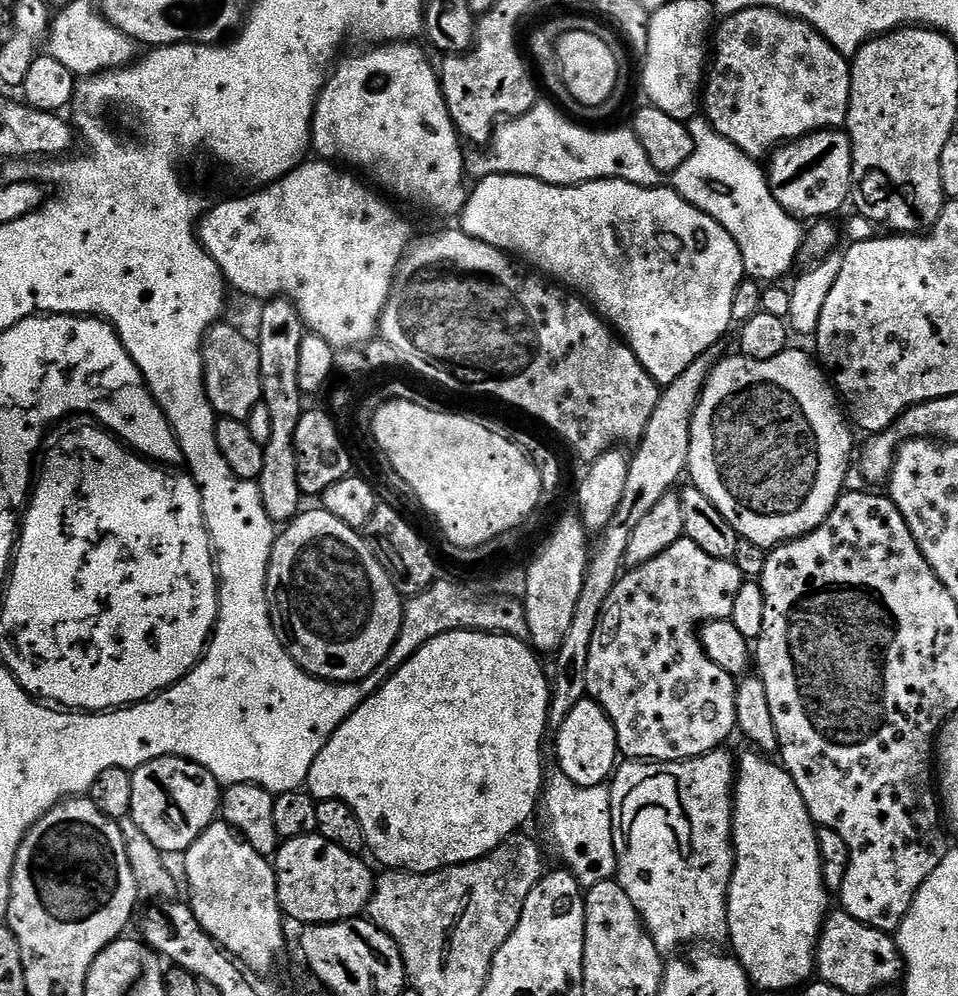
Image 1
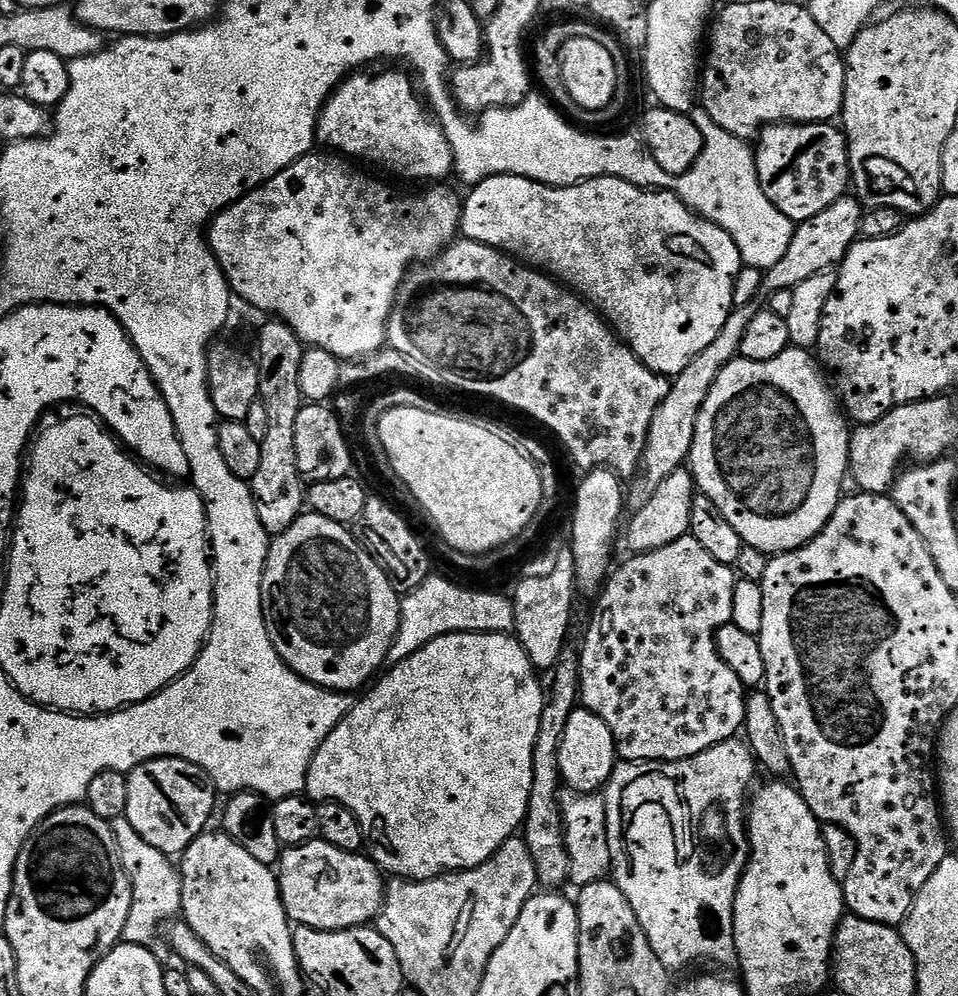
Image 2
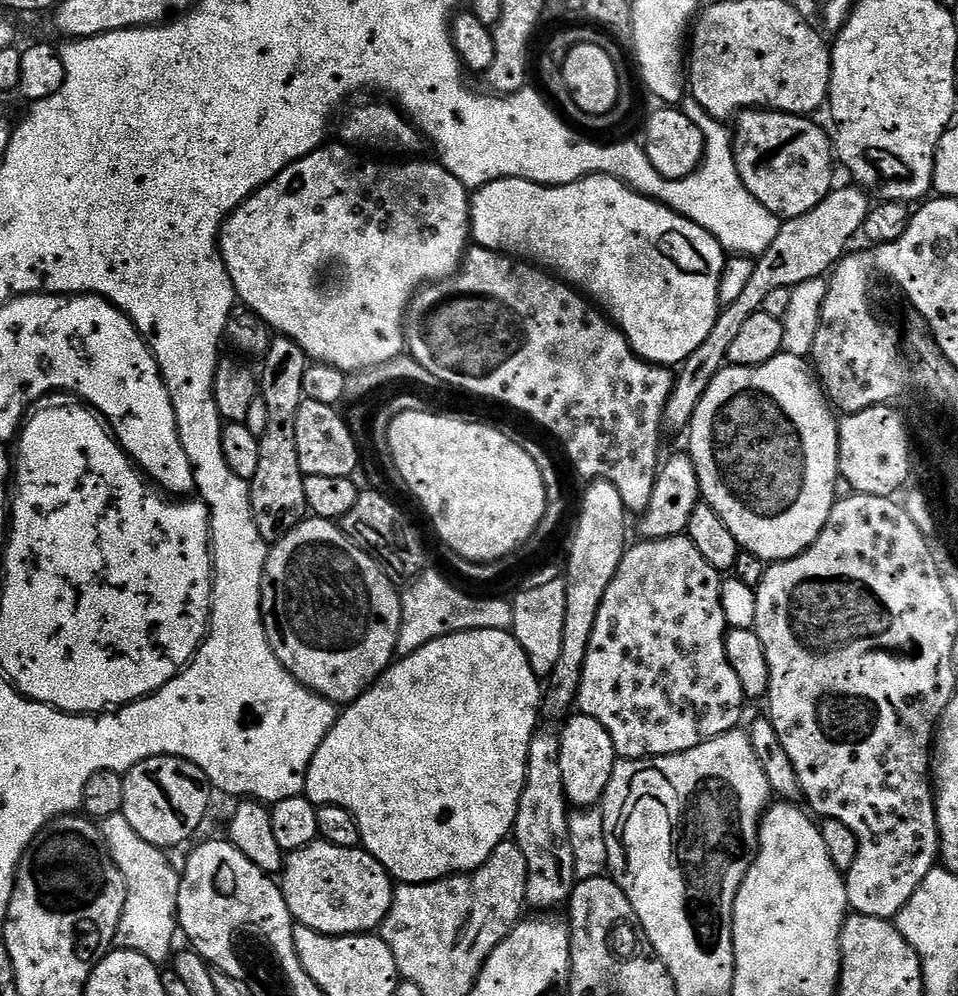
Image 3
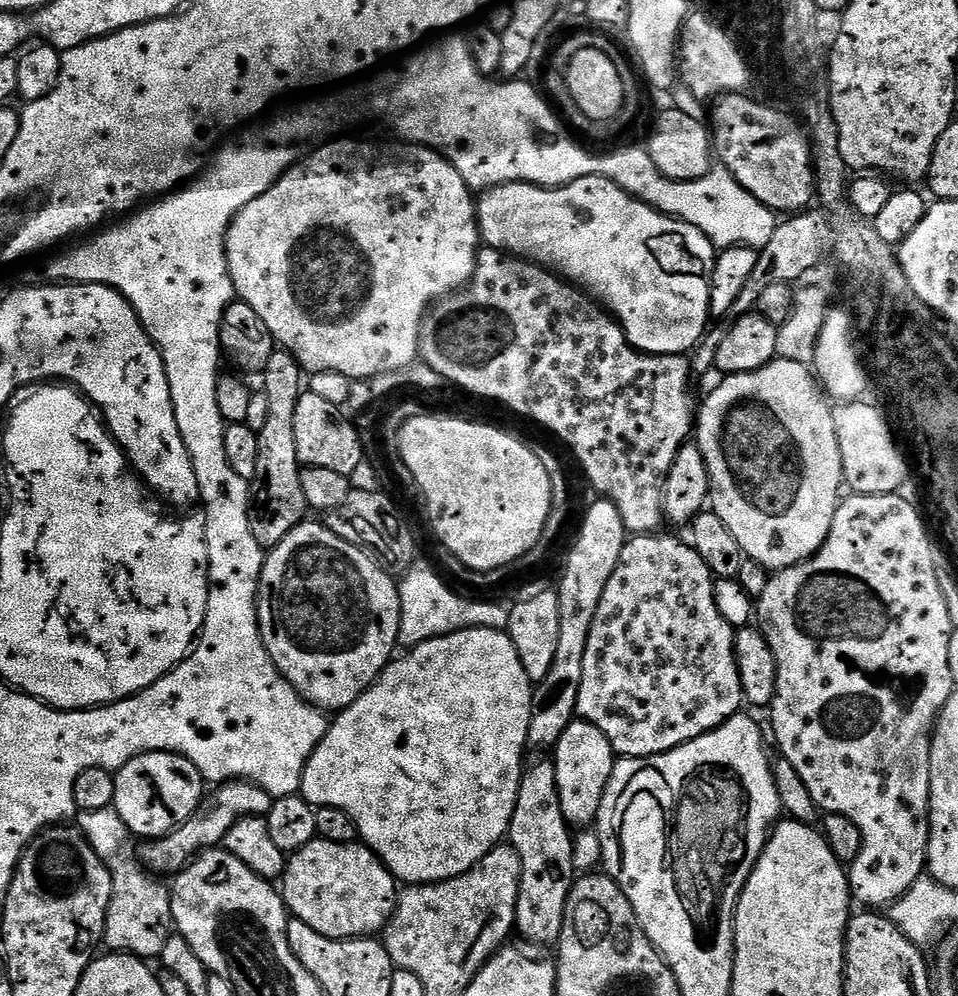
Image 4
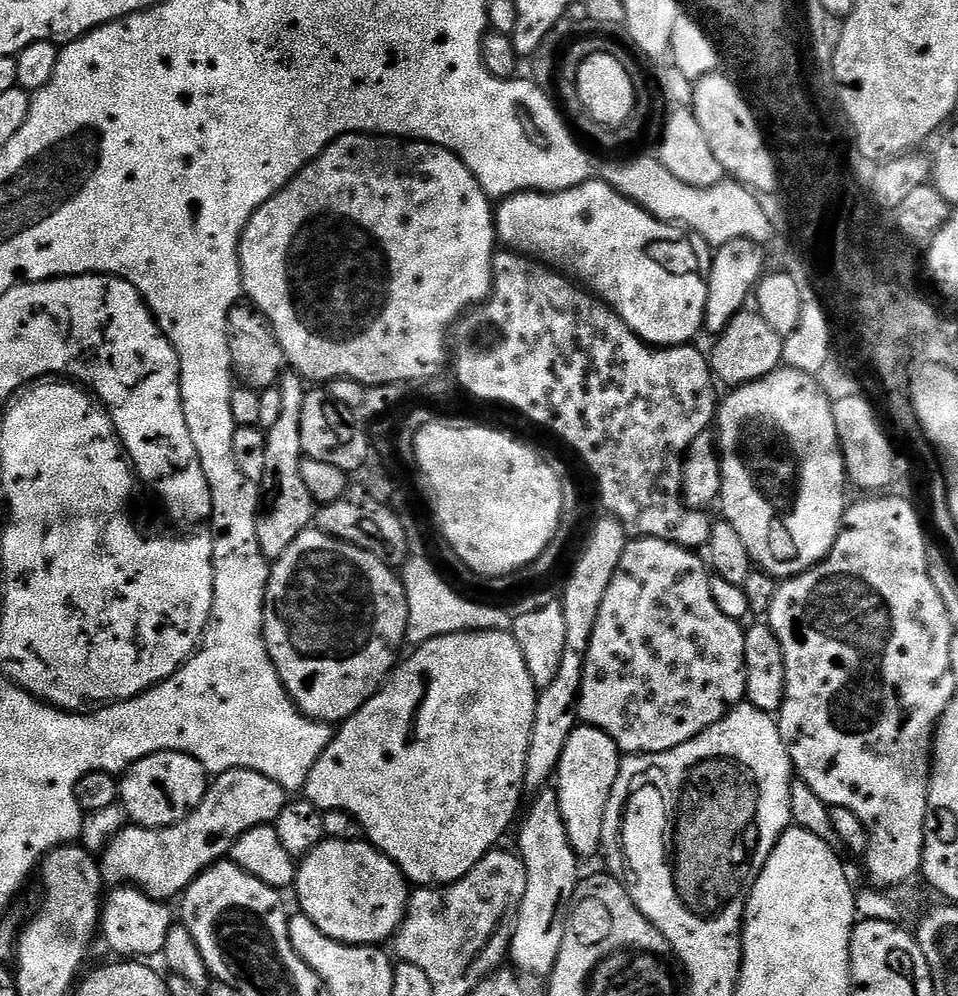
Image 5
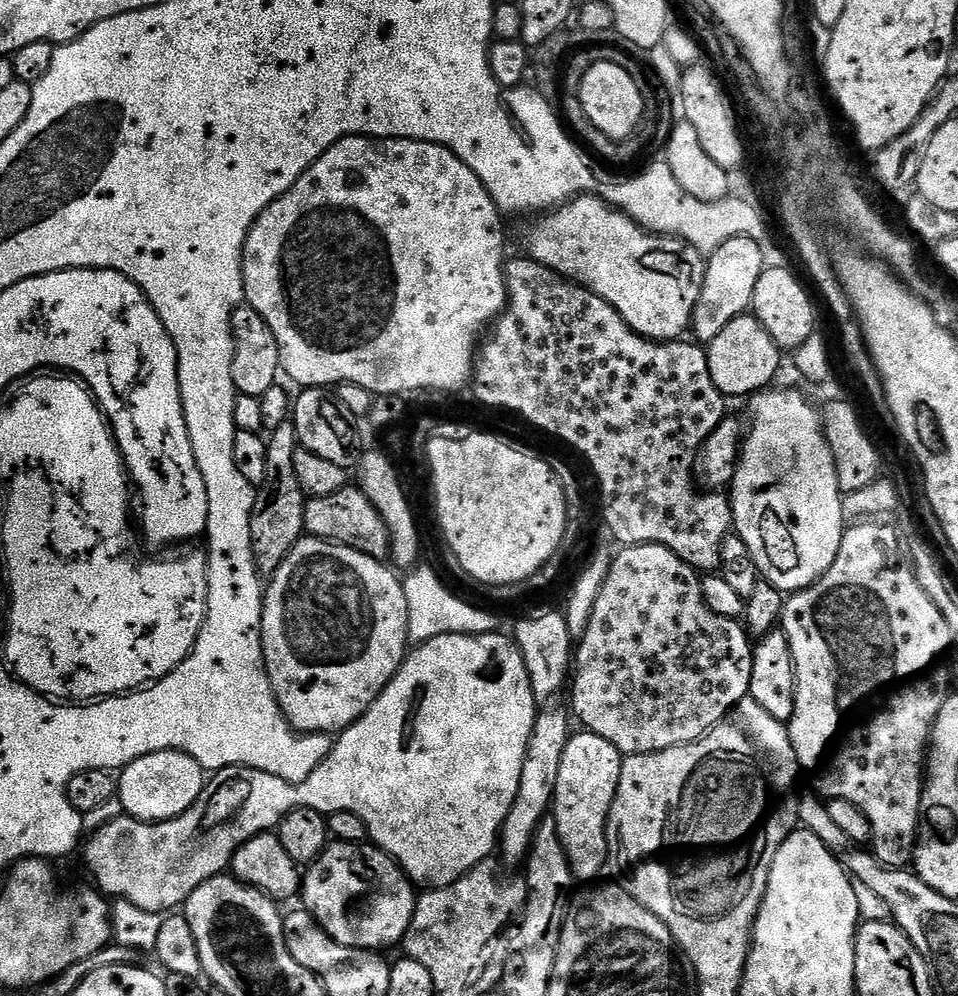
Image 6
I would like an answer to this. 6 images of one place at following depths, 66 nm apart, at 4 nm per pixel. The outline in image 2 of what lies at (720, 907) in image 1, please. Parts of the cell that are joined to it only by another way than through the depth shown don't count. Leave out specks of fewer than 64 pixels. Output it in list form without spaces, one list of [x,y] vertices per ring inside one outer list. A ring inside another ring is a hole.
[[[733,738],[706,750],[702,754],[694,754],[685,760],[646,760],[643,762],[620,762],[612,771],[602,795],[606,808],[606,830],[610,834],[610,858],[614,882],[626,894],[626,902],[634,910],[654,954],[660,956],[660,961],[669,969],[684,968],[687,964],[700,964],[705,960],[708,964],[737,963],[736,943],[734,942],[734,902],[740,879],[744,877],[744,869],[748,866],[750,849],[746,831],[746,805],[750,800],[752,779],[758,773],[758,761],[752,755],[752,749],[743,739]]]

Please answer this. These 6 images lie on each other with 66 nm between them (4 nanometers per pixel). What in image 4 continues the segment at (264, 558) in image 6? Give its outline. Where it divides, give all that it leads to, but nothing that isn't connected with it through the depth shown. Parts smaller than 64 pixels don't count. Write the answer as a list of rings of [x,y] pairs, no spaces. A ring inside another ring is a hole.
[[[276,350],[263,370],[262,379],[262,390],[270,402],[270,415],[266,417],[266,426],[262,426],[258,434],[258,474],[254,481],[252,529],[260,547],[271,550],[277,548],[290,530],[305,523],[307,516],[304,515],[310,512],[306,494],[302,492],[298,445],[294,443],[294,412],[298,410],[298,398],[305,387],[306,376],[293,356]]]

